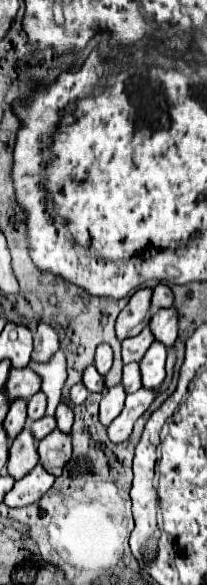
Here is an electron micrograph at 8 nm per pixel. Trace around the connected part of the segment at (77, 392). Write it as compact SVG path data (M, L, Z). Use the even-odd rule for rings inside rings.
M79 382L79 384L75 384L75 386L71 388L69 396L71 396L71 402L73 402L73 404L83 404L83 402L87 400L87 396L89 396L89 390L83 386L83 382Z

